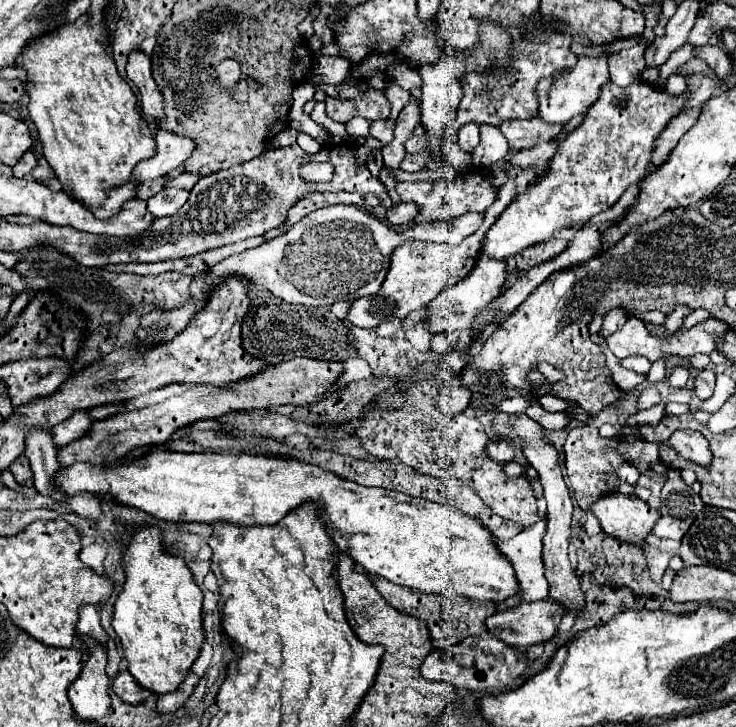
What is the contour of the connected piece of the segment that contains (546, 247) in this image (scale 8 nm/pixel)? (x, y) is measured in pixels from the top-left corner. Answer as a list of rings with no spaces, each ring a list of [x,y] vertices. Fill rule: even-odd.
[[[548,240],[548,242],[540,242],[536,246],[528,246],[528,250],[522,250],[520,254],[516,254],[514,270],[524,272],[536,264],[542,264],[542,262],[554,258],[556,254],[560,254],[560,250],[564,250],[564,246],[568,246],[566,240]]]

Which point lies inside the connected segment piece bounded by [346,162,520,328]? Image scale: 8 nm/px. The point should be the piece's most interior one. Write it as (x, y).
(420, 270)

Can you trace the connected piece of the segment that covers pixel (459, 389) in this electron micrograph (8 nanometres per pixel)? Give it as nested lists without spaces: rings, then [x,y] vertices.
[[[442,386],[438,390],[436,404],[444,414],[460,414],[470,408],[472,392],[468,386]]]

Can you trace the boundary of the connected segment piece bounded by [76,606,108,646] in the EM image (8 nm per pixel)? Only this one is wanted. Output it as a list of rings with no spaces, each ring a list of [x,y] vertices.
[[[84,606],[80,608],[80,620],[78,620],[78,634],[80,636],[88,636],[92,640],[96,640],[98,644],[106,644],[108,634],[104,632],[104,628],[100,626],[100,618],[98,618],[98,608],[94,606]]]

